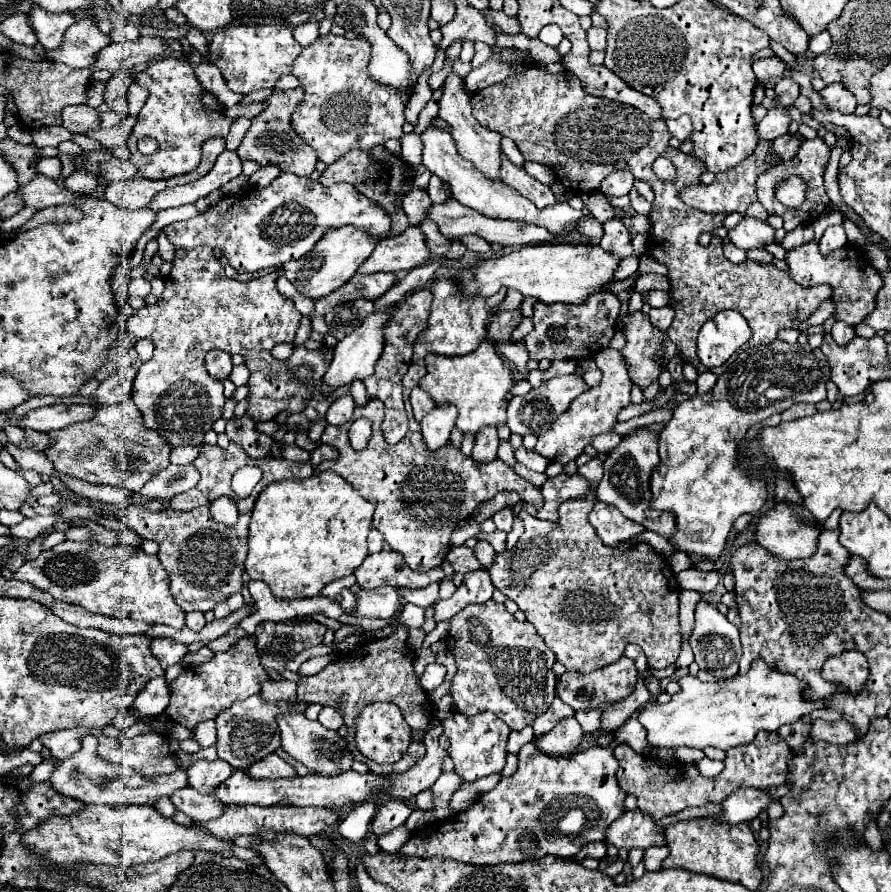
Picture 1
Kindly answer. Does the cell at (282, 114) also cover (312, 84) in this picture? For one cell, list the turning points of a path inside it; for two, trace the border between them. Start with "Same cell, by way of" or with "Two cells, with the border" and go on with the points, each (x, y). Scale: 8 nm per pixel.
Two cells, with the border (299, 86), (304, 90), (305, 97), (303, 103), (300, 103), (300, 106), (296, 107), (296, 110), (293, 112), (292, 125), (300, 136)

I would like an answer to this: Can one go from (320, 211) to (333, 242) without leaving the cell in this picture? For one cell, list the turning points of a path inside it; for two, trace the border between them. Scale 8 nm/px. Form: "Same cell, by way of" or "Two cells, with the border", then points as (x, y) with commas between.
Two cells, with the border (298, 259), (303, 258), (304, 255), (312, 251), (329, 230), (354, 226), (357, 227), (357, 230), (365, 231), (365, 234), (373, 238)

